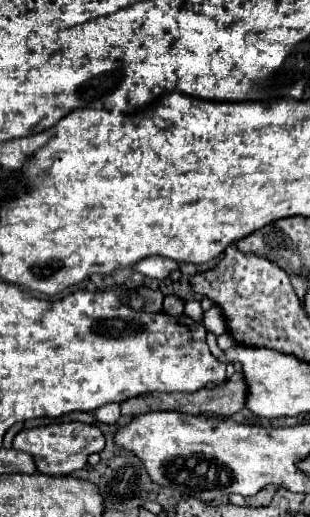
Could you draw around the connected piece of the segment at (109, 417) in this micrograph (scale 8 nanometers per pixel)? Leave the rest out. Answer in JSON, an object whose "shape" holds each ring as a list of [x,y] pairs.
{"shape":[[[106,404],[95,411],[95,416],[98,422],[104,424],[116,424],[121,416],[120,404]]]}

